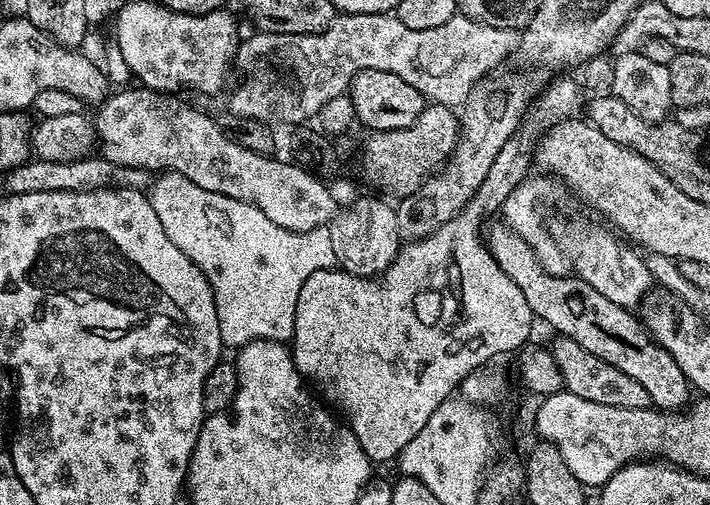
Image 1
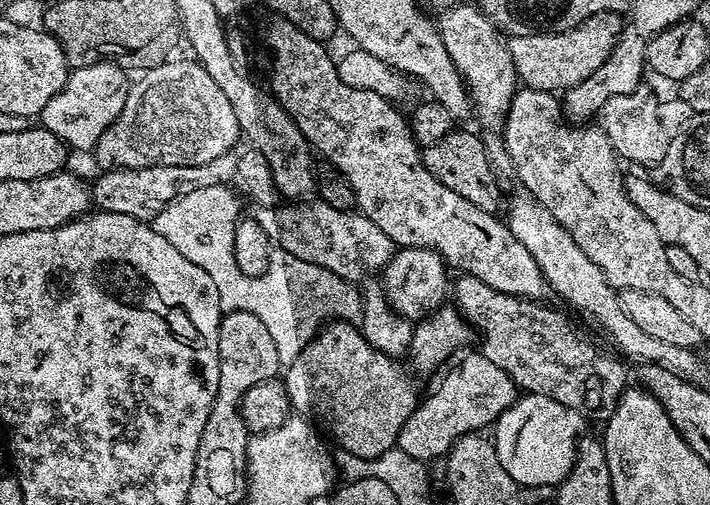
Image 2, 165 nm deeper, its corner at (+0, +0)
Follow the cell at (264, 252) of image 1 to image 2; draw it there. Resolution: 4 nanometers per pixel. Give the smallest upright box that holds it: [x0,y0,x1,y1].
[154,185,361,366]

